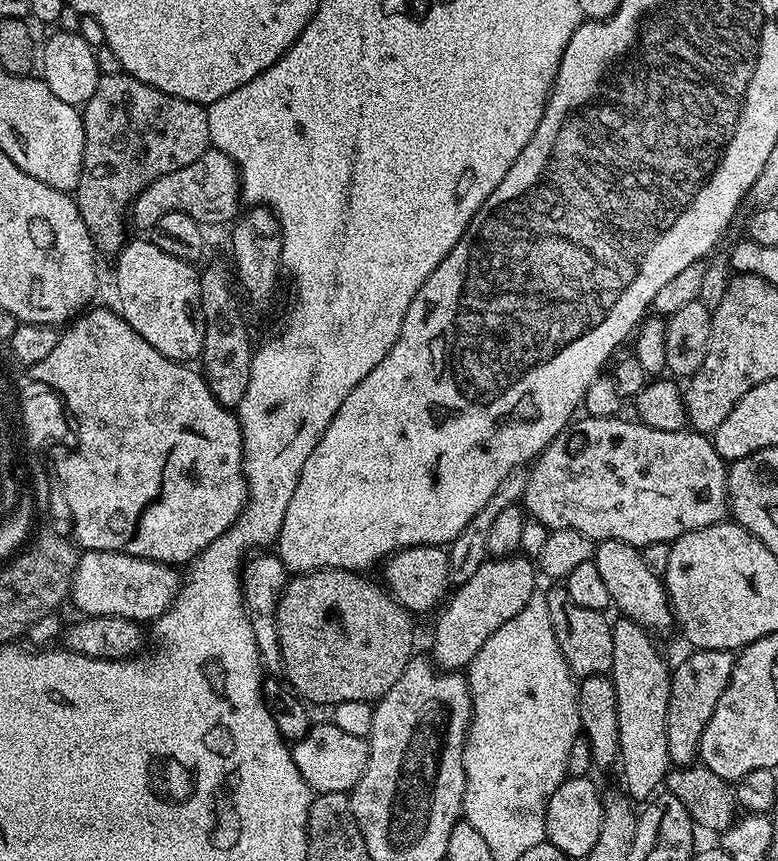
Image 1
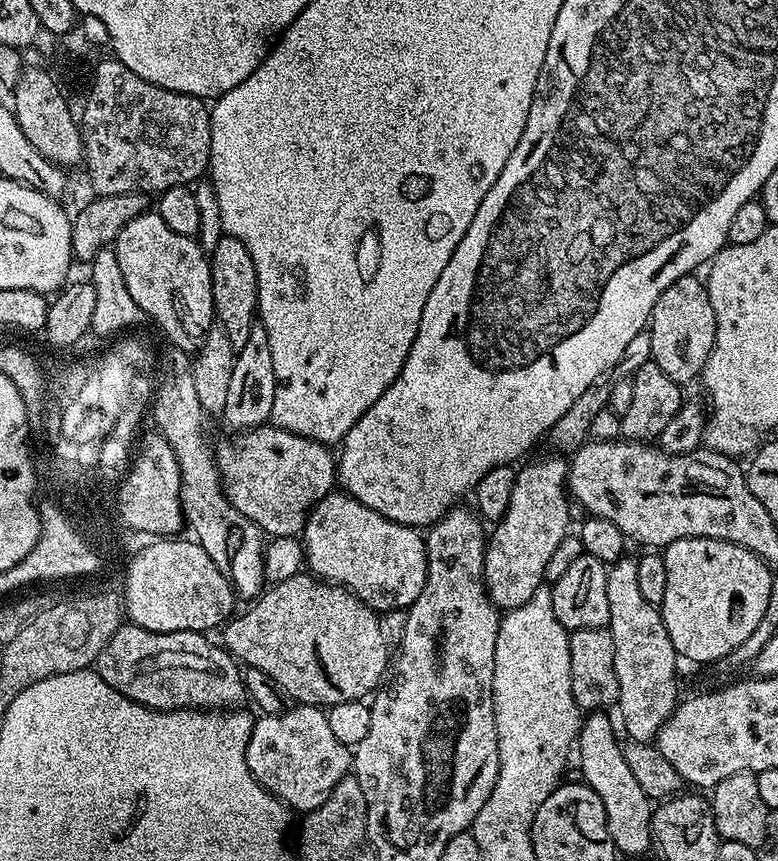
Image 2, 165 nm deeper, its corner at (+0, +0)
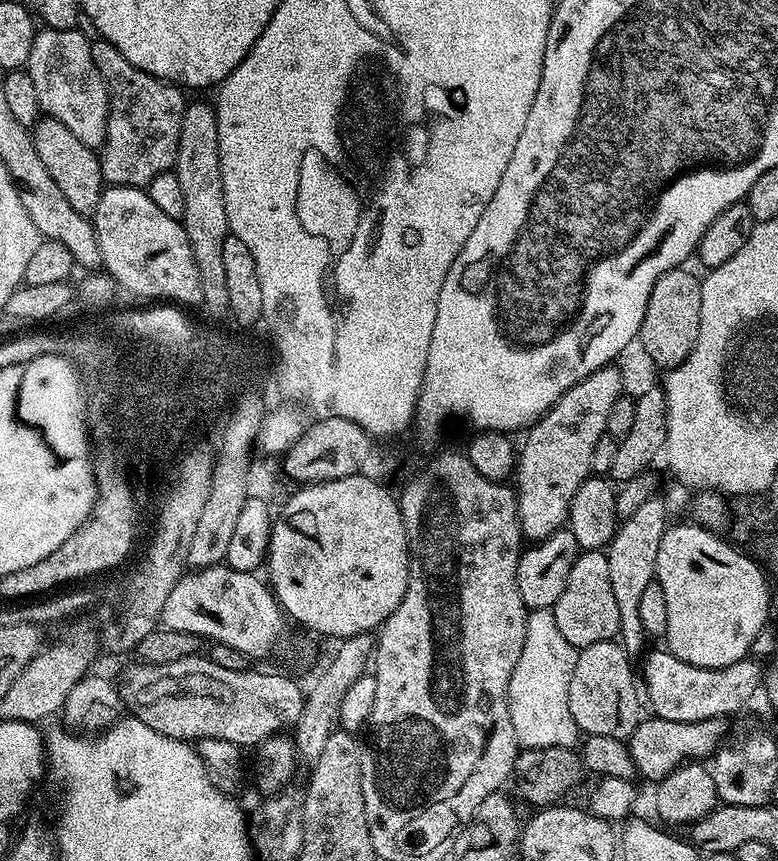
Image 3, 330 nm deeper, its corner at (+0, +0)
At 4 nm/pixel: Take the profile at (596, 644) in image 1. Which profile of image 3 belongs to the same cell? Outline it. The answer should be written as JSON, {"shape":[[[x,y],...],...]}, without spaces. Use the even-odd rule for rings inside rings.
{"shape":[[[619,639],[606,642],[594,642],[594,646],[586,646],[576,653],[574,662],[574,675],[570,678],[570,718],[581,730],[585,737],[601,736],[602,738],[614,738],[627,741],[634,734],[634,730],[640,725],[642,713],[640,713],[640,700],[642,704],[642,692],[638,687],[638,676],[632,673],[633,657],[624,649]]]}

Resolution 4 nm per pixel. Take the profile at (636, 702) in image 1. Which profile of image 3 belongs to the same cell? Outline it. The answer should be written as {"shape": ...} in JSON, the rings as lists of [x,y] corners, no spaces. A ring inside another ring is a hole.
{"shape":[[[660,498],[642,502],[632,517],[619,521],[616,533],[606,549],[610,562],[610,587],[614,589],[614,598],[618,602],[618,618],[620,619],[619,641],[629,654],[643,653],[646,633],[642,626],[642,618],[638,618],[638,602],[642,590],[650,586],[656,579],[656,559],[658,545],[662,543],[664,529],[669,527],[670,519],[664,513],[664,504]]]}

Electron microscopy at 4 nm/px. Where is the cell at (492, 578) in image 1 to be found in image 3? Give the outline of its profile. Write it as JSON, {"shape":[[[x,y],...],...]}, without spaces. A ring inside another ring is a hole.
{"shape":[[[615,366],[600,368],[582,382],[578,382],[556,405],[527,429],[524,448],[519,449],[514,473],[516,514],[523,539],[528,542],[545,540],[565,527],[570,502],[578,486],[593,475],[590,457],[598,438],[606,435],[606,418],[624,391],[622,378]]]}

